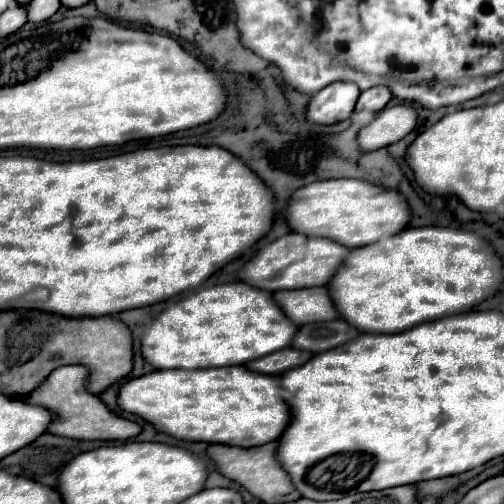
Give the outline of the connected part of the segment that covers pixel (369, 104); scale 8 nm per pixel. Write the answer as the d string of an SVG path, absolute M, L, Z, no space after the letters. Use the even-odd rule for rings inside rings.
M375 85L375 87L371 87L371 89L367 89L367 91L363 91L359 95L355 111L369 109L369 111L377 113L377 111L381 111L381 109L387 107L387 103L391 101L391 97L393 95L391 95L391 91L385 85Z

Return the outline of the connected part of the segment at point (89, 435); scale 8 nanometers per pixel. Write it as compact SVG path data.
M67 365L55 369L39 389L35 389L27 401L33 405L47 407L57 413L57 421L49 425L49 433L61 437L75 437L75 439L131 439L141 433L141 427L135 421L115 415L97 395L87 391L87 377L89 369L83 365Z

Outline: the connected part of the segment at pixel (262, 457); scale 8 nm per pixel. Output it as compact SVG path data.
M279 441L261 445L261 447L249 447L249 449L229 447L229 445L211 445L207 453L217 463L219 471L225 477L241 483L245 489L249 489L251 495L259 497L261 501L265 499L265 503L285 503L285 501L301 499L301 495L297 495L297 489L291 485L289 473L285 473L285 469L281 467L277 459L277 447L279 447Z

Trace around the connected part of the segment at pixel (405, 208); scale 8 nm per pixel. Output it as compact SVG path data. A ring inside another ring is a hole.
M329 179L295 191L287 207L287 221L293 231L327 237L345 247L359 247L403 231L411 221L411 209L397 189L373 185L363 179Z

